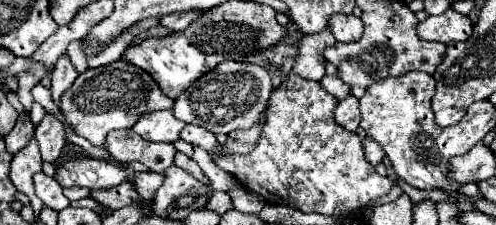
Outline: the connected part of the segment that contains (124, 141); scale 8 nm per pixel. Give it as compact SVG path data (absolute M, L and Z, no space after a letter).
M131 128L127 130L115 130L107 134L107 150L115 160L121 162L141 162L149 170L163 172L163 168L169 168L173 164L175 148L165 142L147 142L141 136L135 136Z

